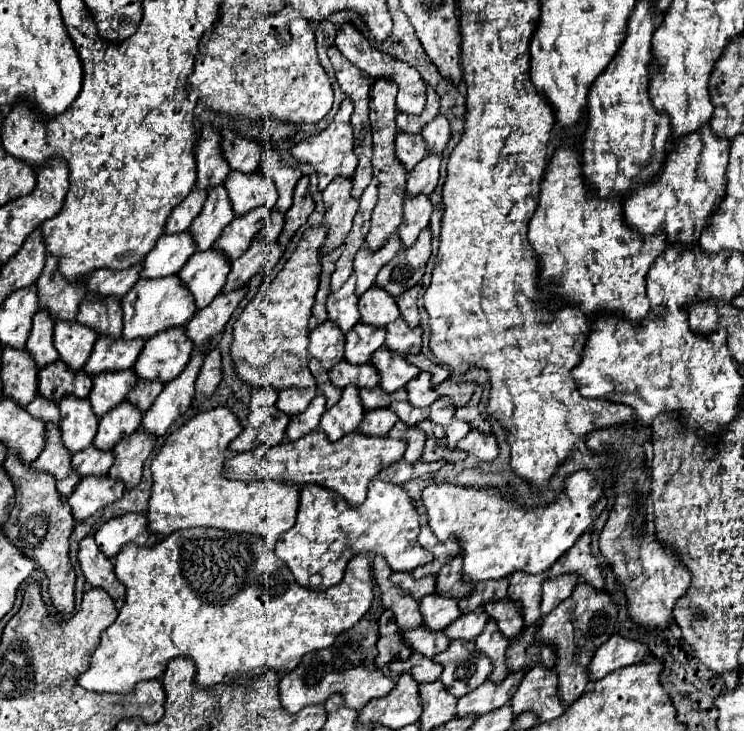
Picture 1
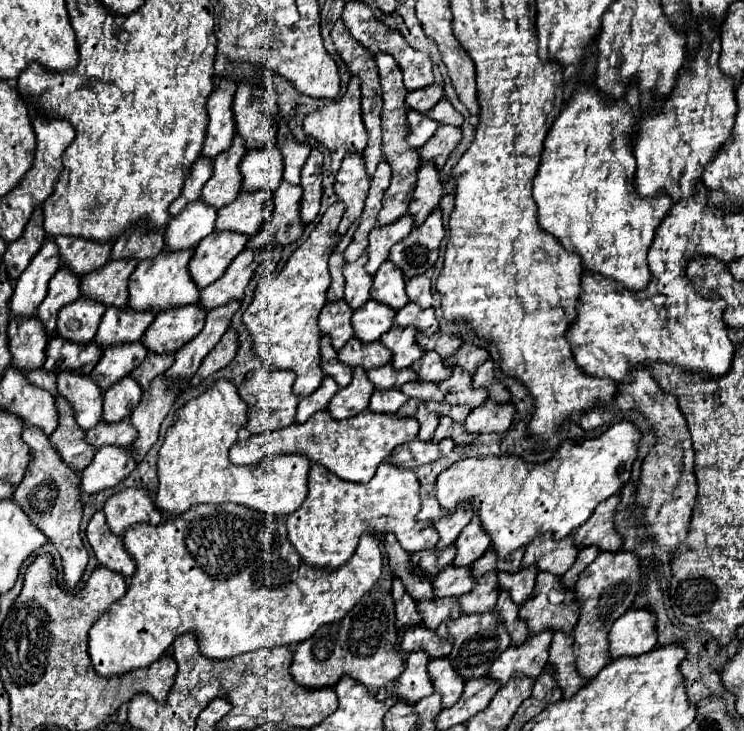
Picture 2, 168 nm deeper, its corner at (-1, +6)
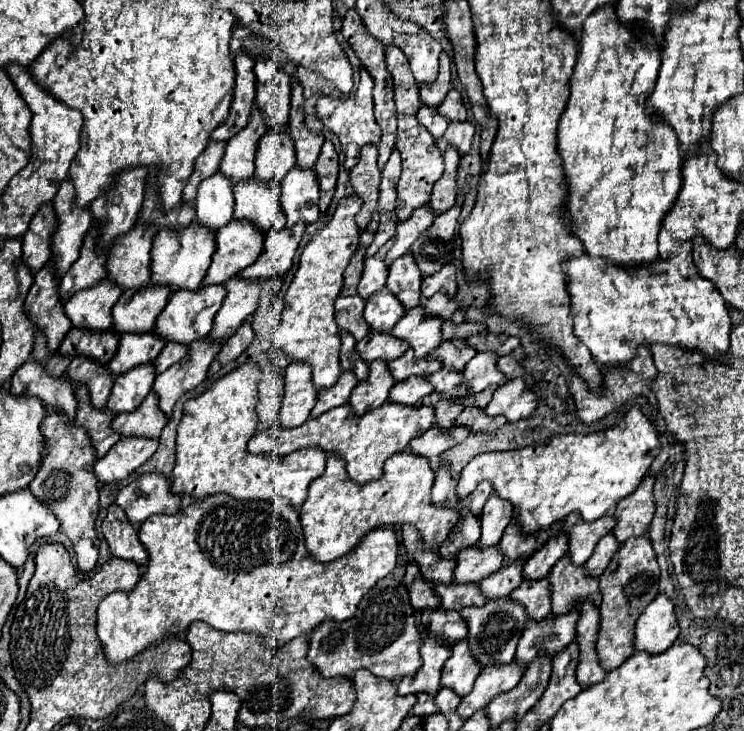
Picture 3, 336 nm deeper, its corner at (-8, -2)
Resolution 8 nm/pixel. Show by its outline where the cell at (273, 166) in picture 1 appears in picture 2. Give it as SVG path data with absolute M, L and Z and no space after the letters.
M285 121L279 123L279 133L277 133L277 145L281 149L281 155L283 155L283 165L285 165L285 175L283 179L289 183L289 185L299 185L299 173L301 173L301 167L305 165L309 153L311 153L311 147L309 145L299 145L293 135L289 133Z

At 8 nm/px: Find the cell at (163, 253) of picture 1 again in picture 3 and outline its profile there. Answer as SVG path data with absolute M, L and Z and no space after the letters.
M210 175L198 187L196 195L196 221L212 231L224 227L234 213L234 195L232 181L224 179L224 175Z

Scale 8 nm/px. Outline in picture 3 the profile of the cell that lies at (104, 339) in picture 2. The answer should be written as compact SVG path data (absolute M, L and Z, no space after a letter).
M144 287L144 291L132 295L132 291L124 291L118 303L112 309L114 331L118 333L146 333L154 329L154 321L168 303L168 295L172 291L164 291L164 287Z

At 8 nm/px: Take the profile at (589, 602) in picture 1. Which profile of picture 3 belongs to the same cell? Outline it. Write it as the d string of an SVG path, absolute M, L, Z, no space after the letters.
M648 533L640 537L632 537L626 543L622 543L620 551L614 555L610 567L610 573L600 577L600 591L602 591L602 605L600 605L600 633L598 633L598 657L600 665L606 671L612 671L620 667L632 653L634 653L634 643L632 643L632 631L636 625L636 619L640 617L640 611L652 599L658 595L658 577L660 577L660 567L656 561L656 553L652 549L652 541Z

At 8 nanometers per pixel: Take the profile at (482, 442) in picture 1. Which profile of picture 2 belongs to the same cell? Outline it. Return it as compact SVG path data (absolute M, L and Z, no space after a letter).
M485 399L477 409L473 409L465 421L465 431L467 433L495 433L503 435L511 421L513 421L515 409L511 403L499 405L493 403L491 399Z

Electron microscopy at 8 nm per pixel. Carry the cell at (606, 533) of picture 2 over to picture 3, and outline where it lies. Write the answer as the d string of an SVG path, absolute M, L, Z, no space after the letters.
M646 475L644 483L636 489L636 493L628 495L628 499L622 499L616 505L614 517L618 519L618 525L612 529L614 537L624 543L628 537L636 537L648 531L648 525L654 517L654 475Z

